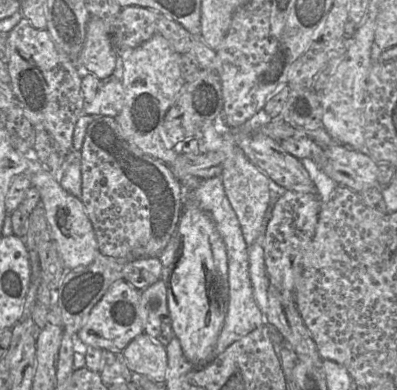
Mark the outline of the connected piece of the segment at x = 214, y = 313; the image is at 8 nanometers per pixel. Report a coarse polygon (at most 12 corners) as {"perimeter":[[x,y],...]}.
{"perimeter":[[186,200],[163,269],[187,360],[214,358],[229,300],[212,219]]}

